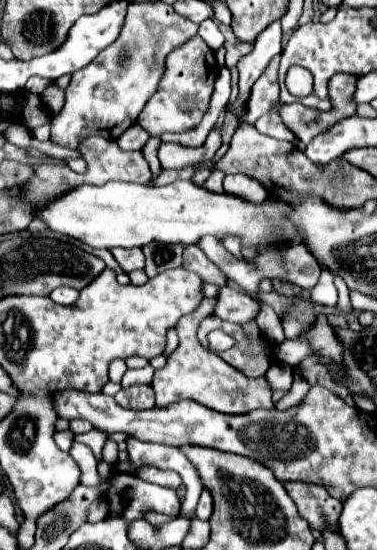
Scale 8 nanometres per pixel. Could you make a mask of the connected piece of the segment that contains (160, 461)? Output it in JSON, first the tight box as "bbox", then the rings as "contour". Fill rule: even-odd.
{"bbox":[116,437,202,517],"contour":[[[134,437],[126,439],[127,452],[129,459],[116,464],[118,473],[135,473],[142,465],[154,465],[158,469],[170,469],[180,473],[184,485],[186,485],[186,499],[180,505],[178,517],[192,517],[194,507],[198,503],[198,497],[202,493],[202,481],[194,469],[194,465],[188,461],[188,457],[178,451],[176,447],[166,447],[158,443],[144,443]]]}

